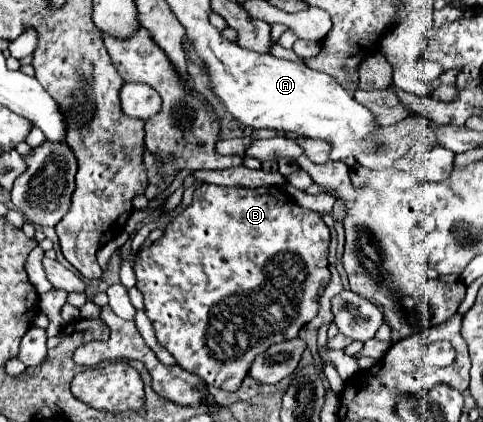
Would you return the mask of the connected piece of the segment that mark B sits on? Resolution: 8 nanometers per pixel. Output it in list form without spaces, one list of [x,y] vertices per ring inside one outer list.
[[[200,185],[194,191],[192,203],[174,219],[168,223],[164,235],[154,241],[150,247],[142,247],[136,253],[134,259],[134,275],[136,275],[136,287],[140,289],[140,293],[144,295],[144,313],[148,315],[148,319],[154,325],[156,331],[156,339],[158,343],[168,349],[178,365],[194,375],[198,375],[208,387],[220,387],[226,391],[236,391],[254,357],[264,353],[270,345],[280,343],[284,339],[294,339],[298,337],[300,329],[318,315],[318,299],[324,291],[324,287],[330,281],[330,271],[328,271],[328,243],[330,243],[330,229],[326,227],[326,223],[322,221],[322,217],[310,209],[302,209],[298,207],[282,187],[258,187],[258,189],[246,189],[246,187],[220,187],[220,185]]]

